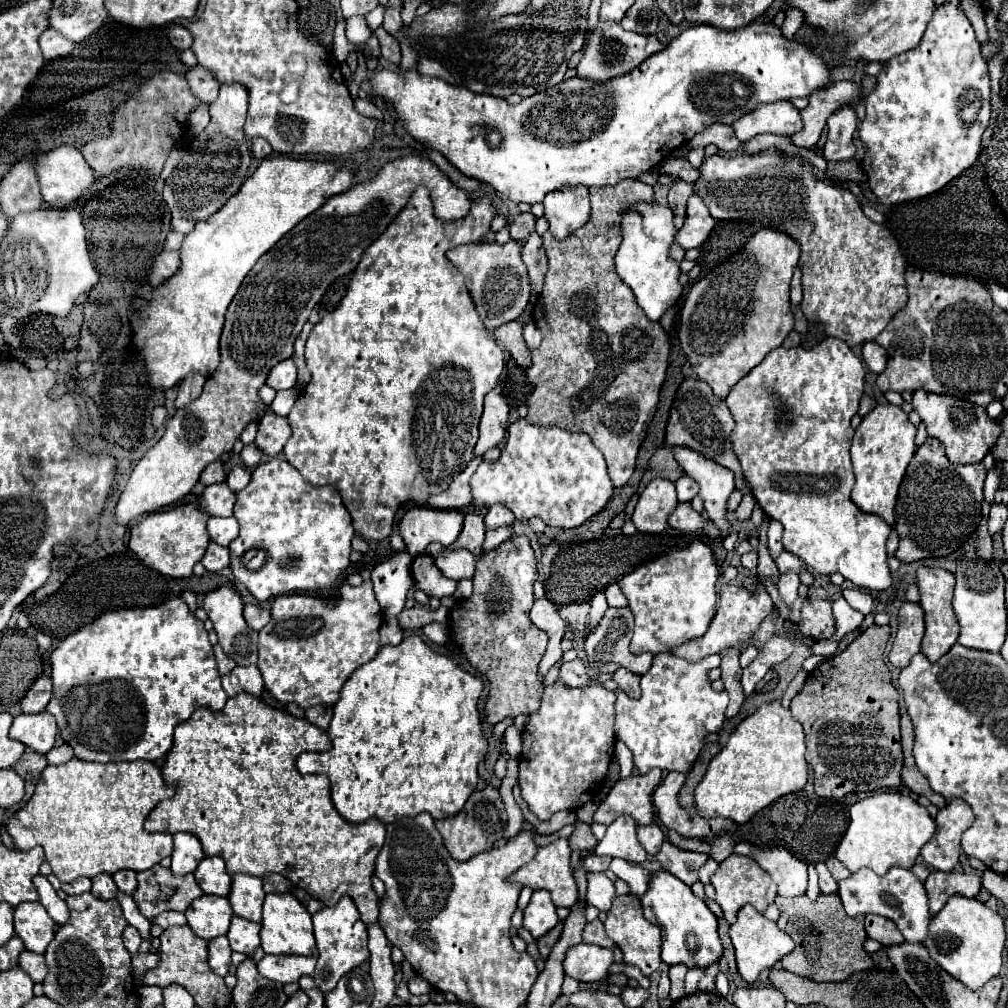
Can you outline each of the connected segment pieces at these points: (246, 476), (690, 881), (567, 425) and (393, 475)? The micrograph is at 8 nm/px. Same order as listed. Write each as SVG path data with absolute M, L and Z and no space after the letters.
M236 465L236 467L230 471L226 483L228 483L228 487L230 487L232 491L242 491L242 489L250 483L250 471L246 471L244 467Z
M664 841L656 859L660 861L662 869L670 871L678 879L682 879L686 885L694 885L698 881L698 869L708 861L708 855L696 853L696 851L684 851L684 849Z
M624 179L612 187L592 187L592 215L586 227L580 227L566 239L554 239L550 231L544 233L548 273L544 291L534 307L534 321L542 329L544 339L540 347L532 351L532 367L526 369L528 381L534 385L526 403L526 419L536 425L560 425L562 429L574 433L588 433L608 463L614 487L626 485L636 469L638 449L656 411L670 353L666 331L660 323L654 323L644 315L632 289L618 279L614 269L614 255L618 251L618 243L622 241L622 213L636 203L646 201L654 201L654 191L638 179Z
M426 189L414 191L408 205L396 215L396 219L388 225L388 229L364 251L362 261L358 263L358 267L348 283L348 291L342 299L342 303L334 311L326 313L314 325L314 329L306 341L306 365L312 373L312 379L300 391L300 395L288 415L288 423L292 427L292 437L284 445L284 455L286 455L288 463L292 467L296 467L308 483L336 487L342 497L342 503L346 505L348 513L352 515L356 533L364 539L374 539L374 541L386 539L390 535L394 515L402 503L406 503L406 501L426 503L430 493L446 491L450 487L450 483L454 481L454 477L460 475L466 469L466 465L472 461L474 445L478 441L478 421L482 415L484 395L490 391L490 387L496 385L498 377L502 375L502 367L504 367L504 355L502 355L500 345L492 337L488 337L486 327L482 325L482 321L476 313L476 307L470 299L470 293L464 285L462 275L446 259L448 249L452 249L456 245L464 245L464 243L478 243L484 237L484 233L490 231L490 221L496 215L494 207L486 197L482 197L480 201L474 201L470 215L466 215L464 219L458 219L458 221L450 221L450 223L436 219L432 211L434 209L432 209L432 201L428 199L428 191Z

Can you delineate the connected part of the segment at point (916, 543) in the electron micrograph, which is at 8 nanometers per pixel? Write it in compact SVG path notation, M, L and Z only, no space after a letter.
M928 437L926 443L912 457L906 469L906 477L900 485L894 523L894 529L900 537L896 557L902 563L926 557L946 557L956 551L964 541L968 541L982 521L980 505L984 501L986 473L988 471L982 463L950 463L942 451L942 443L938 443L938 439L934 437Z

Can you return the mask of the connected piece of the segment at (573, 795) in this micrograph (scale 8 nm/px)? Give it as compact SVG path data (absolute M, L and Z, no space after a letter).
M556 679L552 685L546 687L542 695L542 705L538 711L530 715L530 723L522 731L522 755L520 755L520 789L522 799L528 803L530 811L540 819L548 821L556 811L568 809L574 811L580 807L578 795L582 791L588 791L588 799L596 795L596 789L604 785L604 777L608 773L610 759L614 755L614 703L616 693L608 691L598 679L592 679L590 683L582 687L568 687L560 679Z

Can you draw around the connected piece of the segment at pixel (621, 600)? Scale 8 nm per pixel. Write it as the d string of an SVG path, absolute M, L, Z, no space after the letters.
M612 583L610 587L606 587L604 595L606 595L606 601L608 601L610 607L626 607L626 605L628 605L628 601L626 601L626 597L622 595L618 583Z

